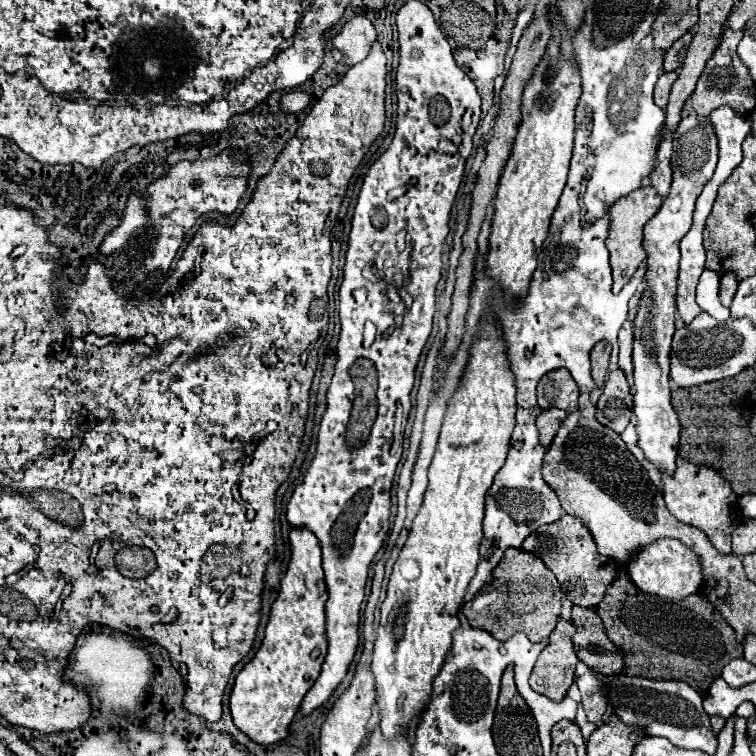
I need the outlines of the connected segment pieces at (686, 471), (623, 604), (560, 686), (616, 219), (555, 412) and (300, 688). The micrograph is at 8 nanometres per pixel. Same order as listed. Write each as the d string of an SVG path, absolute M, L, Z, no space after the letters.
M678 457L676 475L662 475L662 493L668 511L678 521L702 529L718 551L722 553L732 551L730 537L732 531L742 523L742 511L738 505L738 495L732 491L730 481L726 481L718 471L704 465L694 465Z
M620 573L612 587L608 587L608 593L596 611L604 621L608 639L624 651L622 675L676 679L704 695L704 691L712 685L712 679L720 677L724 665L742 657L742 643L738 643L734 629L700 593L682 601L664 601L642 593L634 587L626 573Z
M560 619L530 675L530 687L540 695L548 695L552 701L564 699L568 687L574 683L574 669L578 663L572 645L574 631L576 627L570 621Z
M640 187L636 191L632 191L628 197L620 199L612 211L610 211L610 235L608 235L608 251L610 251L610 265L612 265L612 277L614 277L614 285L612 291L620 293L622 287L630 281L630 277L636 273L636 269L640 267L640 263L644 261L644 245L642 245L642 229L648 223L648 219L652 215L656 215L658 207L662 205L662 197L658 195L658 191L654 187Z
M546 409L538 415L536 425L540 431L540 443L544 447L548 447L552 443L554 435L556 435L556 431L564 419L566 419L566 411L562 411L562 409Z
M292 529L290 545L292 559L282 579L280 595L272 605L260 651L238 673L230 693L234 725L260 745L272 745L288 737L288 727L298 713L304 695L318 679L324 655L328 651L328 641L324 639L324 605L328 591L322 581L324 571L318 539L306 529Z

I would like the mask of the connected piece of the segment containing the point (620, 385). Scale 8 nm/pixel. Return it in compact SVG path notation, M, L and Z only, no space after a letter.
M622 369L608 373L608 381L604 383L596 409L596 419L606 427L612 427L612 431L622 433L626 429L632 417L632 395Z

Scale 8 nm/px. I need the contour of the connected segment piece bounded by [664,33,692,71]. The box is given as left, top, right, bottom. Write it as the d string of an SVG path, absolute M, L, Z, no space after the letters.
M686 33L686 35L682 35L680 41L676 41L676 43L666 51L666 55L664 55L664 71L676 71L676 69L682 67L684 57L686 57L686 53L688 53L688 43L690 43L690 39L692 39L692 35Z

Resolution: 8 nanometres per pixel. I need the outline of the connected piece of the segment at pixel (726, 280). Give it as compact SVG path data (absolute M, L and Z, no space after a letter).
M726 273L722 275L722 281L720 281L720 301L724 307L730 307L734 295L736 295L736 289L738 289L738 279L736 279L736 273Z

